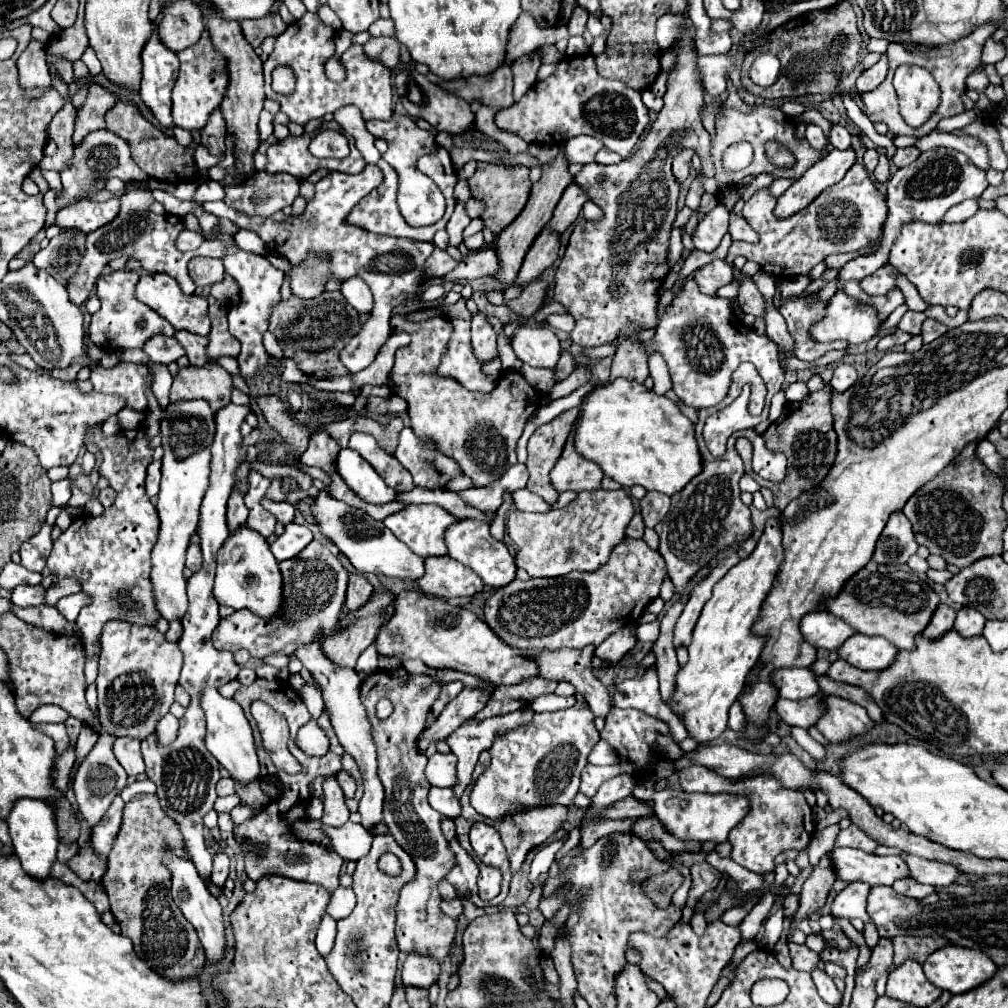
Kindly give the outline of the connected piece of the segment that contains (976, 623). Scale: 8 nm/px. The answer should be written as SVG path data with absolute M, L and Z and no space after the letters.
M962 606L956 612L956 620L954 620L954 628L962 634L962 636L978 636L982 634L986 618L982 614L978 614L978 610Z

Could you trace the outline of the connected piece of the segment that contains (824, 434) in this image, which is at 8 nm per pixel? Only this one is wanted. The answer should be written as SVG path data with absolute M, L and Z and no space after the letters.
M820 390L820 392L812 392L808 394L804 400L800 402L788 402L782 416L772 422L768 426L768 430L762 434L766 448L772 452L782 452L788 458L788 472L786 478L782 482L770 482L760 478L754 470L752 470L752 444L746 438L738 438L736 442L736 450L744 460L746 466L746 474L750 474L760 486L766 486L772 490L774 494L774 508L778 508L780 512L788 506L790 500L798 498L802 492L818 486L826 474L830 472L830 466L834 464L836 458L836 444L838 444L838 436L832 428L832 414L830 414L830 392L828 390Z

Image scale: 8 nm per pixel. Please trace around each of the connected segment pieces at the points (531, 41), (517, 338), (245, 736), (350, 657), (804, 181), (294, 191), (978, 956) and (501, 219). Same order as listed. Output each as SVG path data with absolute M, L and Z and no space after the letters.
M522 12L510 30L504 64L512 64L520 56L526 56L526 54L530 54L542 46L556 44L558 40L562 40L566 36L570 36L570 34L568 34L564 24L560 24L552 30L538 30L536 20L528 12Z
M524 324L512 336L512 350L534 368L554 368L560 356L560 342L550 328Z
M210 688L202 694L202 710L206 714L206 748L210 754L230 772L230 778L236 784L248 786L254 780L260 780L260 762L256 754L254 734L248 724L248 718L244 716L244 710L234 700L222 698L218 690Z
M380 590L380 592L374 592L372 598L356 612L350 612L346 618L344 618L344 628L332 636L326 636L324 642L322 642L322 652L326 654L326 658L330 658L330 662L338 662L338 666L350 666L354 668L356 666L356 660L358 656L376 640L376 634L380 630L380 626L384 624L382 622L382 610L392 602L392 594L388 590Z
M852 148L830 150L824 160L816 162L810 170L806 170L806 174L778 198L774 214L778 214L778 218L786 218L806 208L822 190L840 182L854 162L856 152Z
M256 172L244 182L224 184L224 202L246 216L268 218L292 204L298 196L298 180L290 174Z
M948 944L930 954L930 958L926 958L926 962L922 964L922 970L926 978L940 990L948 990L950 994L962 994L986 982L994 974L996 966L990 958L986 958L986 954L982 954L982 950L966 950L962 946Z
M480 162L474 176L468 180L472 196L486 202L486 210L482 212L480 218L494 234L500 234L524 208L530 188L532 188L528 174L530 174L530 170L526 166L504 166L504 164Z

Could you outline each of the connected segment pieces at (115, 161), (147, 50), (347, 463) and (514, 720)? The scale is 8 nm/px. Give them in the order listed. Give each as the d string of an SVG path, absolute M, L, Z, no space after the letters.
M96 130L94 134L88 134L80 144L74 146L74 156L68 162L68 168L60 172L60 180L62 180L62 192L56 198L58 206L72 206L84 198L92 198L96 192L104 190L104 184L108 178L120 178L124 182L130 180L146 180L148 174L142 172L130 154L130 146L124 138L118 138L118 134L110 132L110 130Z
M152 24L152 34L142 48L142 82L140 94L144 104L154 112L164 128L172 128L170 116L170 90L178 78L178 54L168 46L162 46L158 38L158 24Z
M342 448L336 458L336 470L342 480L366 502L386 504L396 496L396 490L392 490L356 450Z
M522 708L522 710L508 712L508 714L500 714L500 716L486 718L486 720L482 720L482 722L468 720L468 722L464 722L460 728L456 728L456 730L450 734L450 738L446 738L446 742L450 740L448 744L450 744L450 748L452 748L452 754L458 758L458 764L456 764L456 784L452 786L454 794L462 796L462 792L464 792L466 786L470 784L472 772L474 772L474 766L476 766L476 760L478 760L478 754L480 754L482 750L488 750L498 736L502 736L502 734L506 734L506 732L510 732L510 730L516 730L516 728L520 728L520 726L530 724L530 718L534 718L534 710Z

